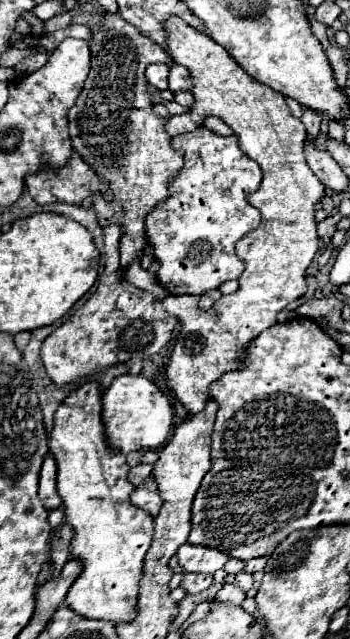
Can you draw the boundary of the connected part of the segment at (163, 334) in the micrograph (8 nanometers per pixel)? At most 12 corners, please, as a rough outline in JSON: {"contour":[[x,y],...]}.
{"contour":[[103,228],[95,292],[43,342],[59,388],[145,360],[177,318],[123,280]]}

